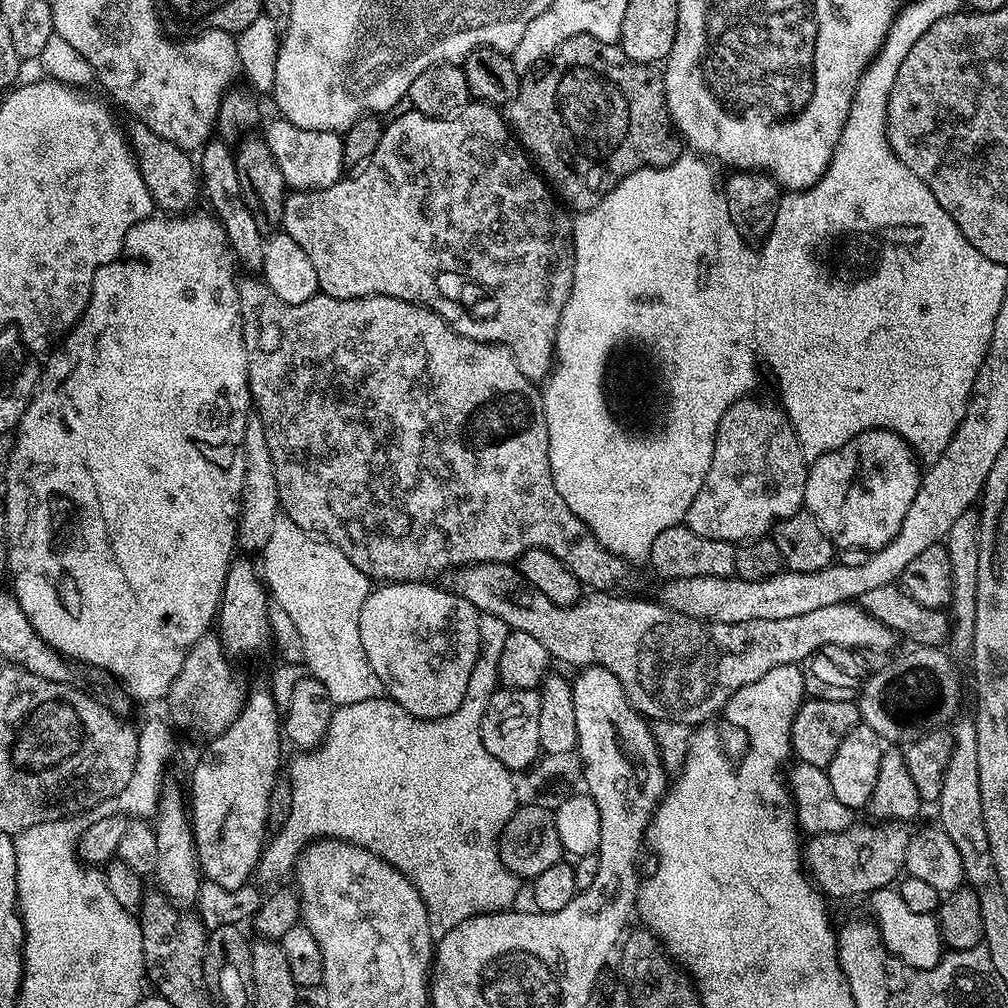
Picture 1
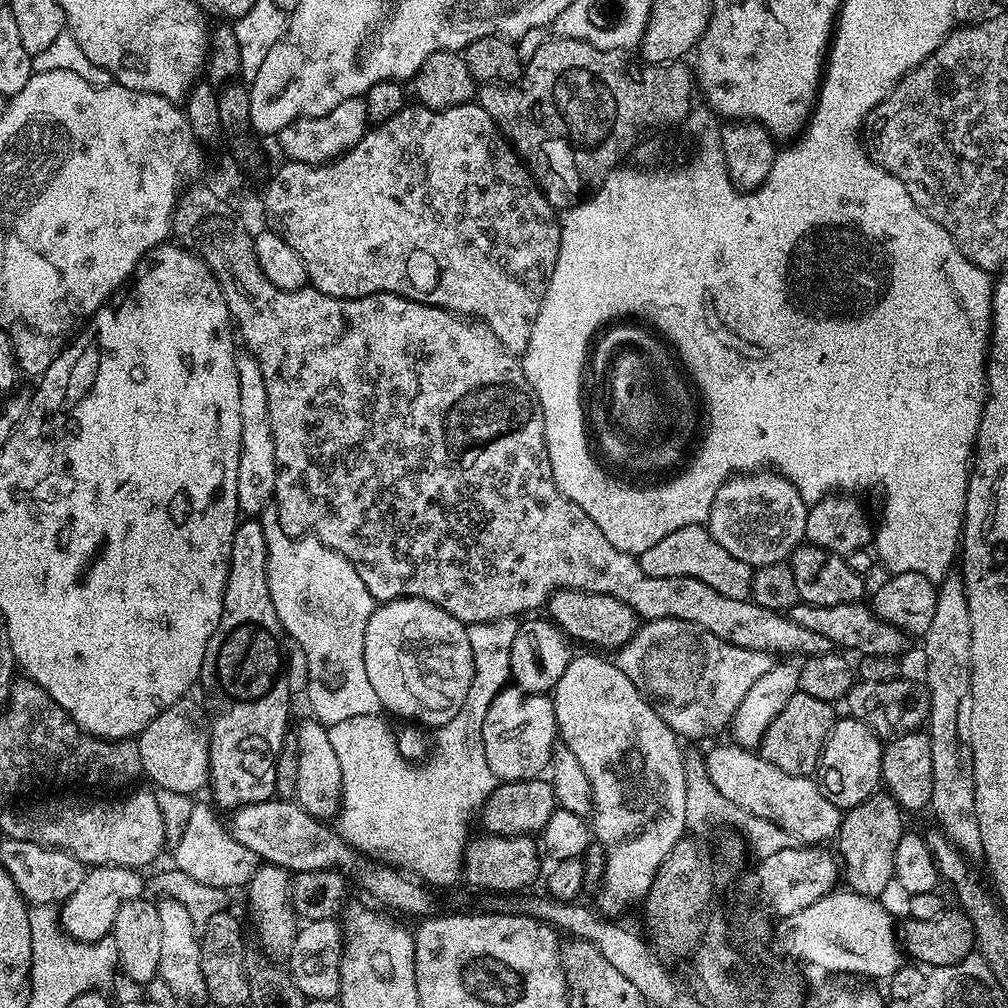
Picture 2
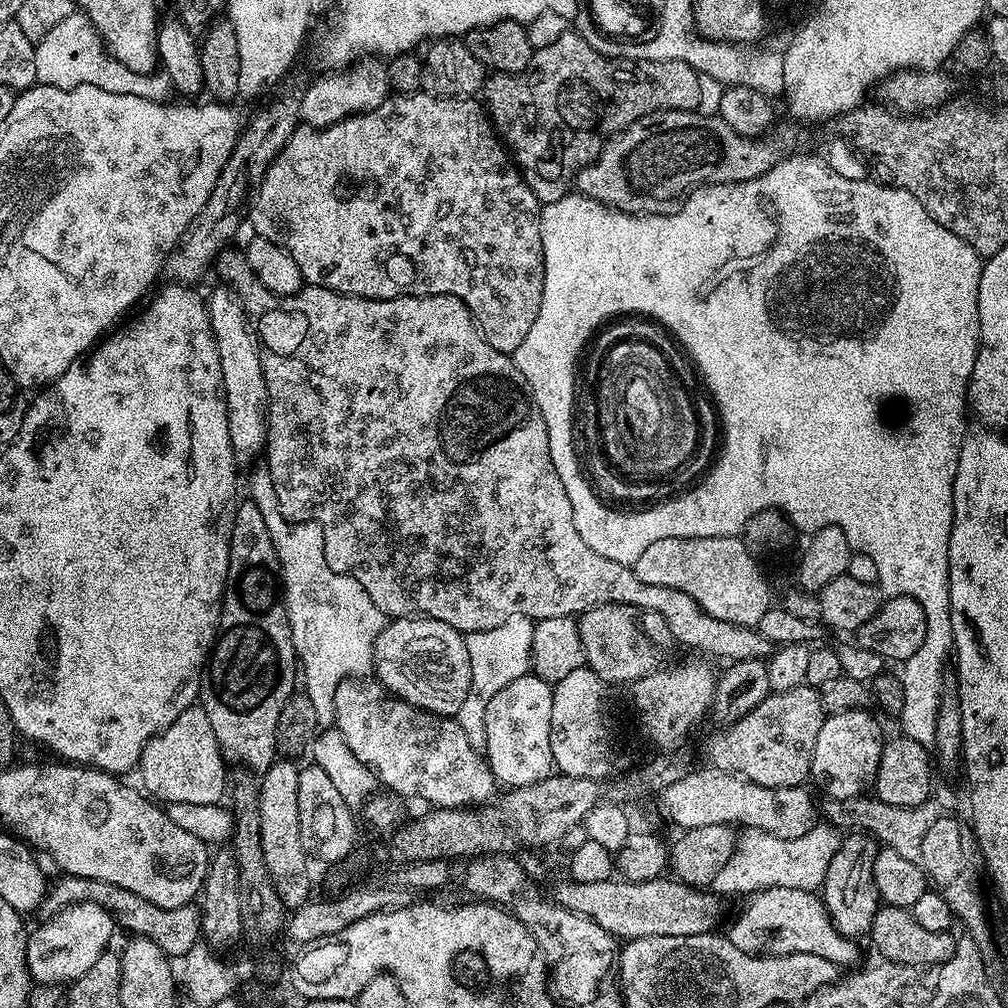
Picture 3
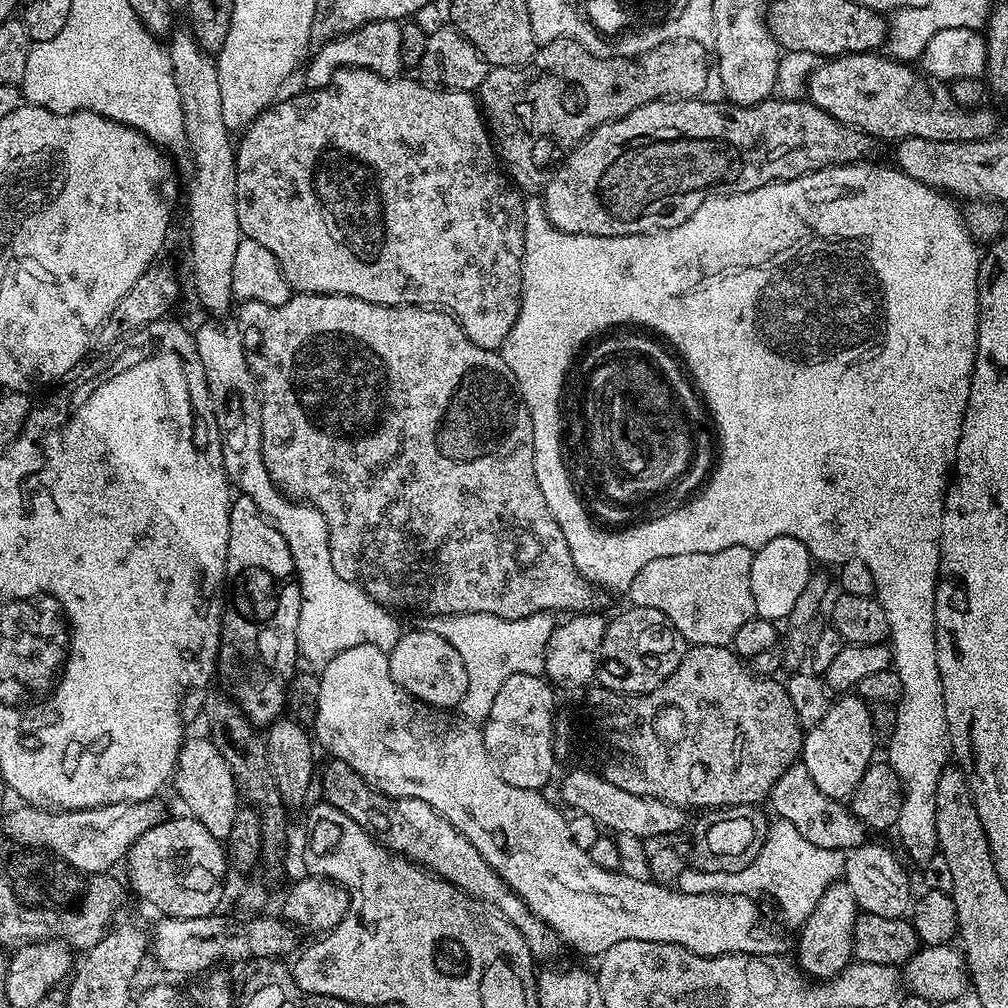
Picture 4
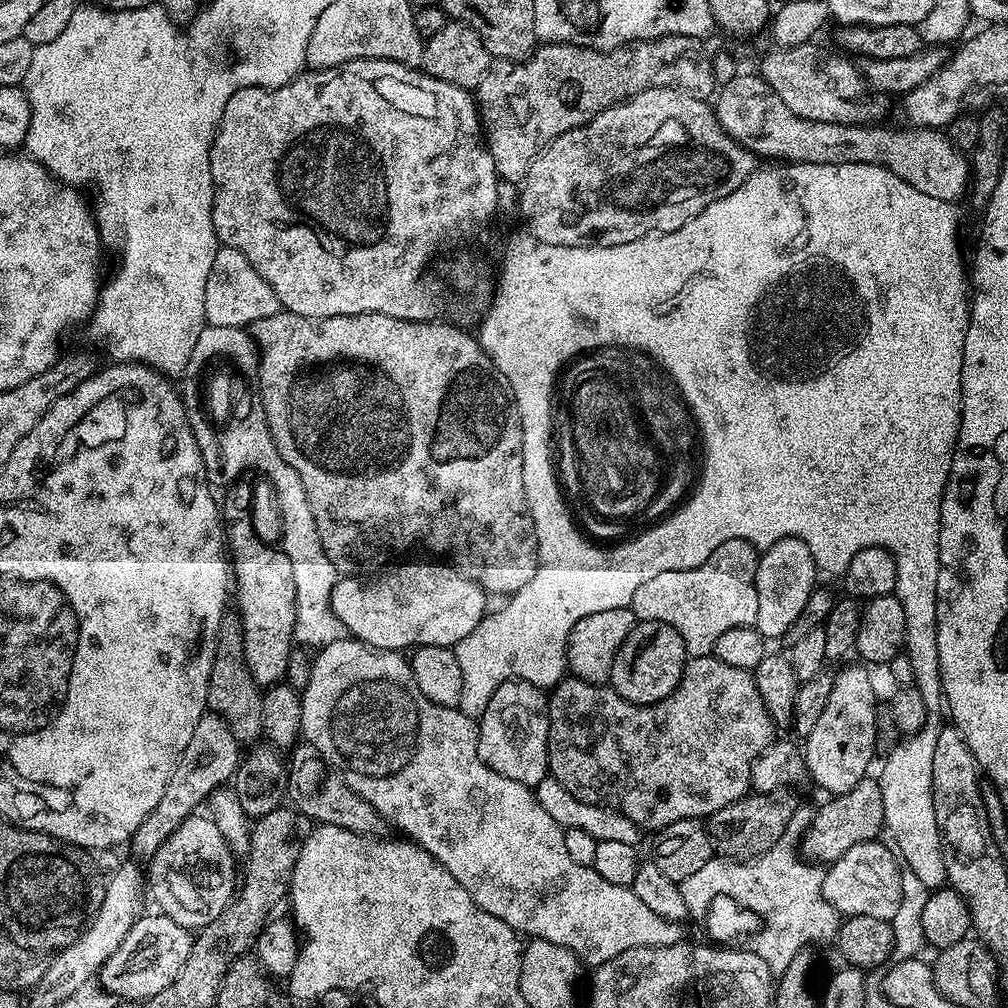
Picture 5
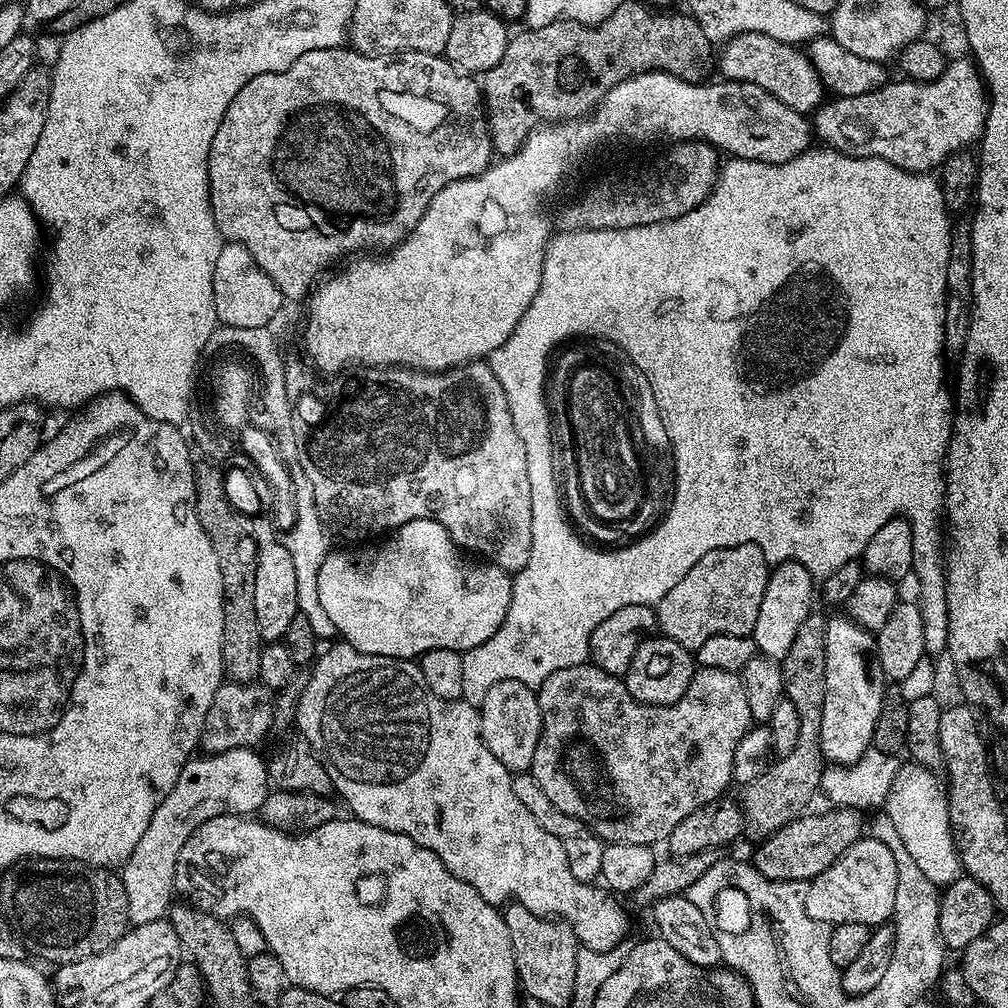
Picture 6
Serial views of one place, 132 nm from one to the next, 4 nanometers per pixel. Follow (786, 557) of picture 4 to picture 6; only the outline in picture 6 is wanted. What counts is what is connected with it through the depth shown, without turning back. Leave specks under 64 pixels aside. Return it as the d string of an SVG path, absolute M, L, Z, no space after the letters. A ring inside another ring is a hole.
M785 560L771 569L766 592L762 598L762 606L759 607L758 622L755 623L755 630L752 633L759 653L780 660L789 652L798 628L805 618L811 615L810 606L814 592L812 583L814 583L814 577L804 564L797 560Z

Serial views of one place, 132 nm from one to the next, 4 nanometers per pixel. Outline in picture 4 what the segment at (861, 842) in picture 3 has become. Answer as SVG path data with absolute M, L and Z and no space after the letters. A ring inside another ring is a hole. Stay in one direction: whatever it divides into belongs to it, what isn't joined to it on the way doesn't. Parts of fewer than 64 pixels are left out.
M843 882L832 883L810 915L799 925L800 941L796 944L795 963L809 978L823 982L831 980L842 969L853 963L852 939L858 909L854 892Z

